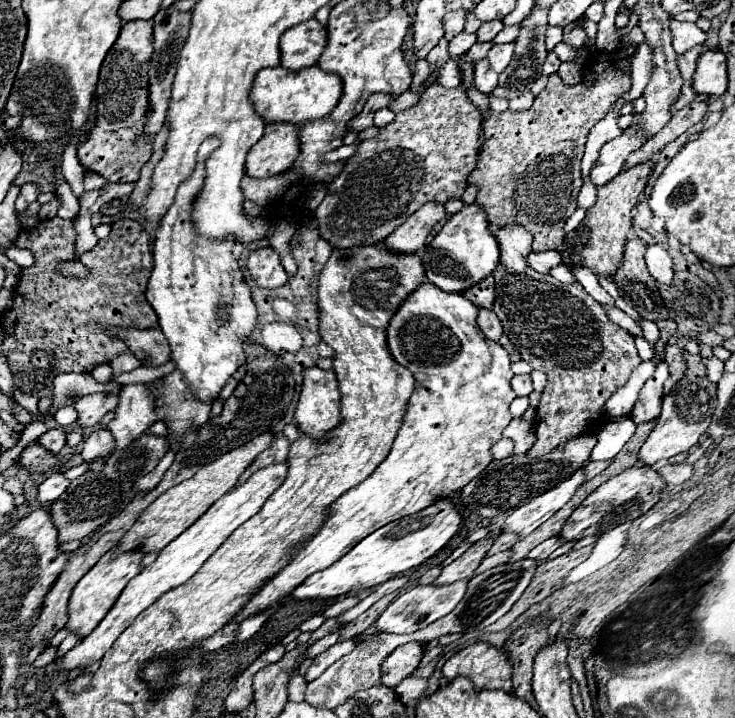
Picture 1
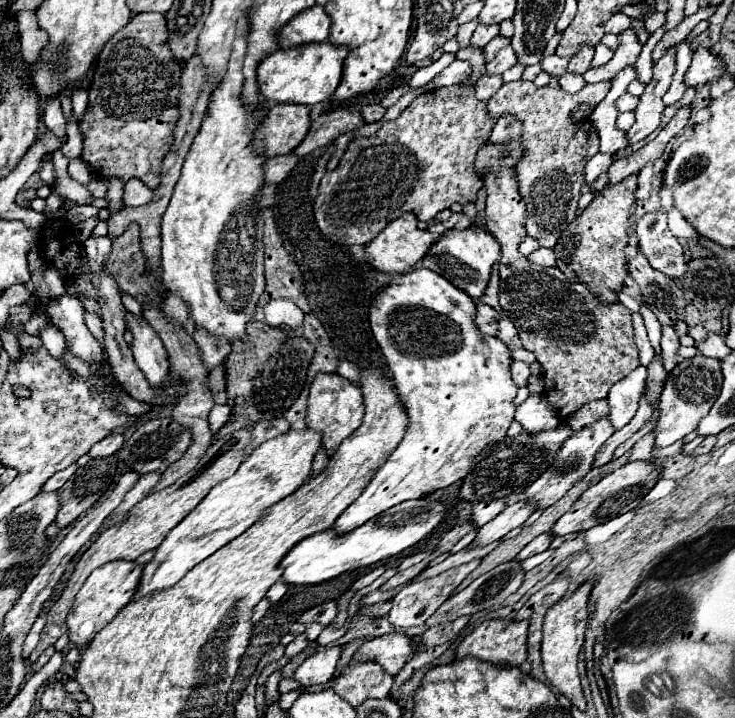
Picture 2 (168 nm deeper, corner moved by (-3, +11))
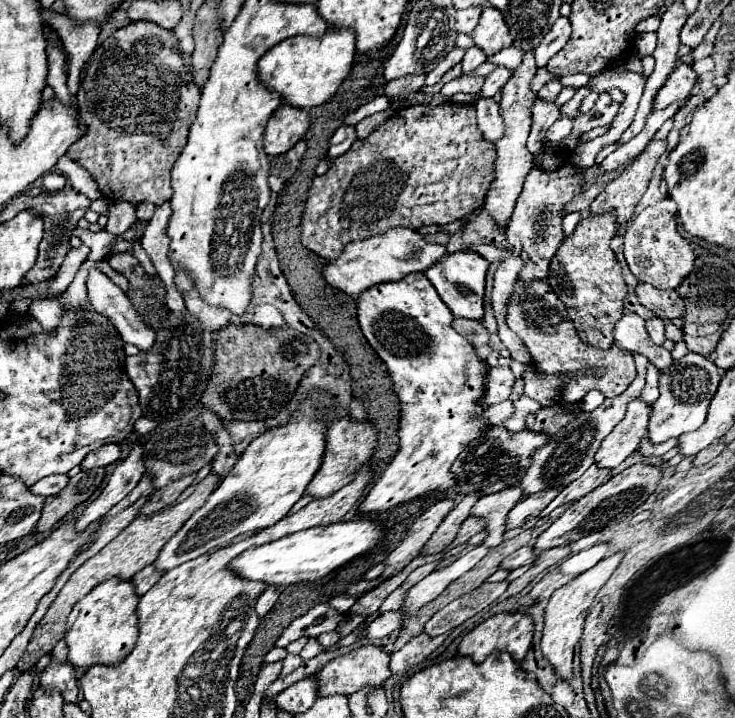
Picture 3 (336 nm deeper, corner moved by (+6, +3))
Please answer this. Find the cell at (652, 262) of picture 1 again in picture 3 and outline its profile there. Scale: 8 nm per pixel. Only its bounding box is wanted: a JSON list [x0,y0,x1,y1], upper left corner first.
[624,207,694,289]

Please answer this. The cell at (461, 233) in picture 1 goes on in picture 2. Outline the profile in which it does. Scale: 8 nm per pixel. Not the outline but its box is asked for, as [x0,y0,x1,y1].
[421,227,501,301]

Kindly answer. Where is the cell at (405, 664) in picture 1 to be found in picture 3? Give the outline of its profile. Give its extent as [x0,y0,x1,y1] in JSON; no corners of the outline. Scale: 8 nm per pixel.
[316,645,392,695]

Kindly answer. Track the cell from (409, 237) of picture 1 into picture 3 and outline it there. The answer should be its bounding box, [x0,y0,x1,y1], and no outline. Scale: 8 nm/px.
[324,227,446,295]

